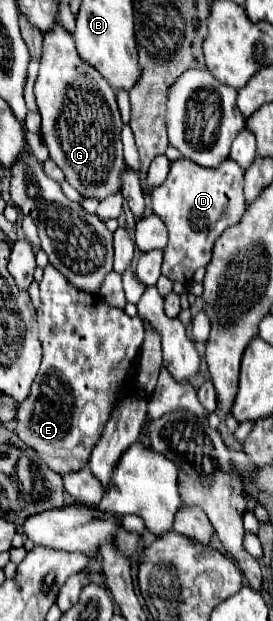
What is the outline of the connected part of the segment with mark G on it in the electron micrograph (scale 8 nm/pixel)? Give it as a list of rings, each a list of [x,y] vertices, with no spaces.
[[[62,22],[54,24],[50,32],[44,32],[40,72],[34,84],[34,96],[38,110],[42,114],[42,138],[50,150],[50,158],[62,168],[70,186],[74,186],[86,198],[100,198],[100,200],[110,196],[112,192],[118,192],[120,172],[124,168],[124,156],[120,142],[122,118],[116,104],[116,94],[110,88],[110,84],[106,84],[106,78],[92,64],[86,64],[78,56],[74,38],[70,32],[66,32],[66,28],[62,28]]]

